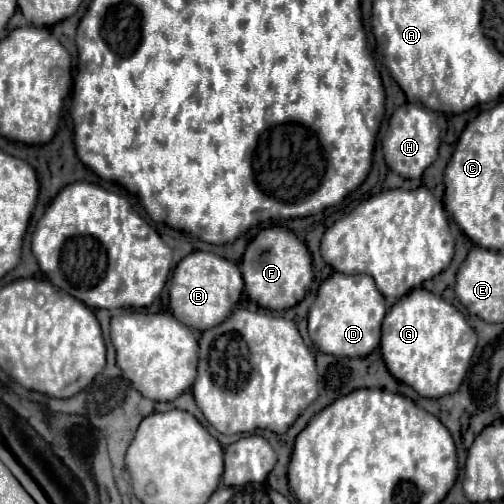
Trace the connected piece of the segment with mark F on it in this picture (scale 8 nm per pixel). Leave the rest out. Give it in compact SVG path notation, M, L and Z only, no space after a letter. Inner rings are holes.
M270 227L262 229L248 245L240 271L246 283L246 293L252 301L256 301L264 309L282 311L290 309L296 303L300 303L306 295L308 285L314 279L312 273L312 257L306 249L306 245L288 229L282 227Z

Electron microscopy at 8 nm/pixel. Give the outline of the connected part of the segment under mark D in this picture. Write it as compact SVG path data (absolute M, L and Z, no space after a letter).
M330 275L318 289L308 313L310 339L322 353L336 357L366 357L380 343L380 323L386 315L386 301L370 275Z

